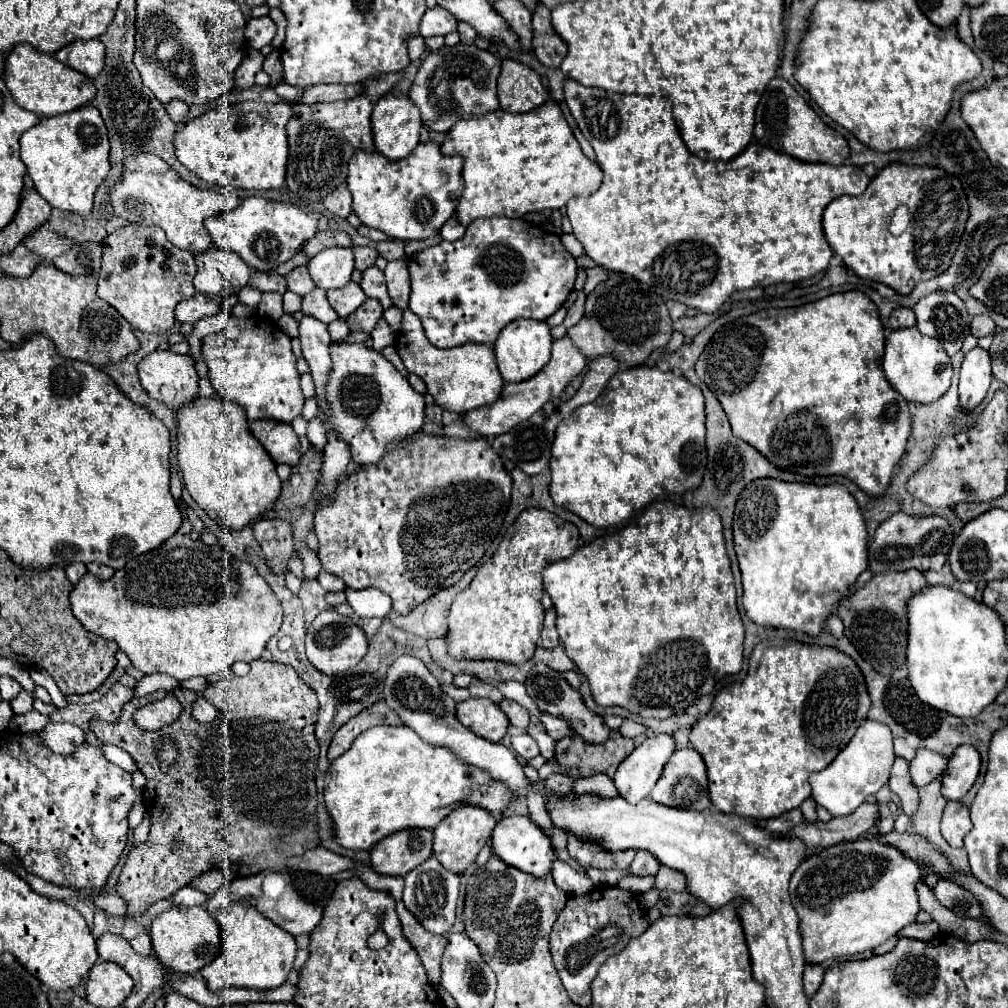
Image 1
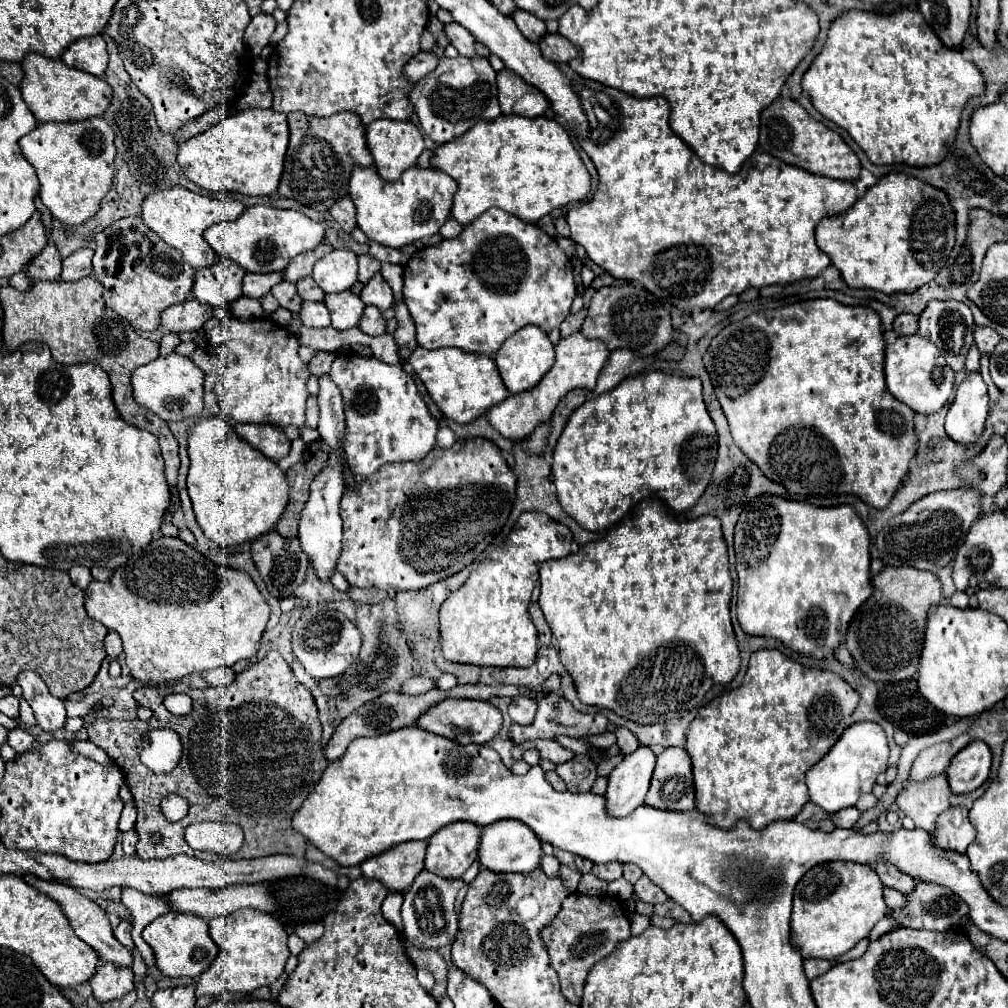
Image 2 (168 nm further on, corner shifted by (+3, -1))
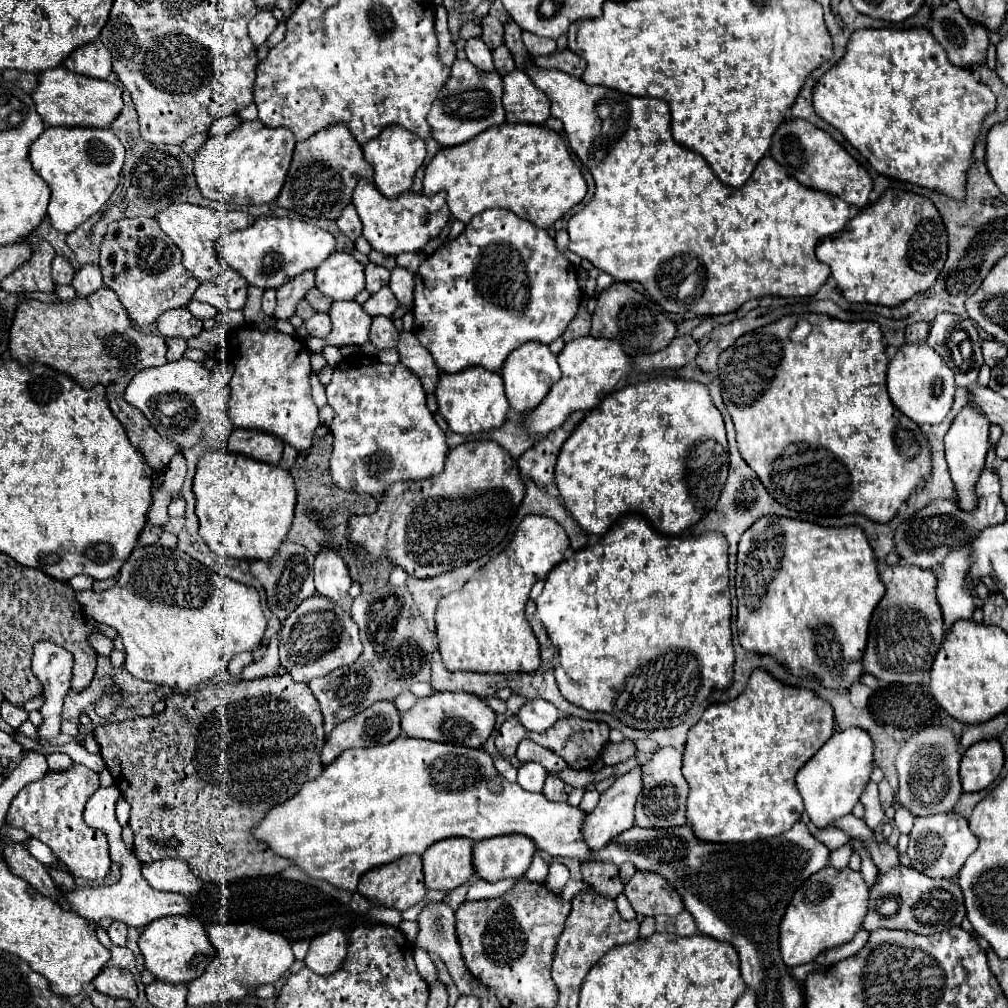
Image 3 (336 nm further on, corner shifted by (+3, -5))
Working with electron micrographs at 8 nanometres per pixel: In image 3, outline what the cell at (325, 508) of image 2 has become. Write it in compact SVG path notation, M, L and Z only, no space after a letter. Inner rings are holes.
M323 547L315 555L315 587L319 595L331 601L345 597L351 587L349 569L343 557L339 557L339 553L331 547Z

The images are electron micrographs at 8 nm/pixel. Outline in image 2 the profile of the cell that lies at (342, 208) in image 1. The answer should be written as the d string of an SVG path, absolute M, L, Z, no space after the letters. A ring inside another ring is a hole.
M343 197L343 201L337 201L331 209L329 209L331 217L341 225L343 231L351 233L357 227L357 219L355 219L355 205L351 201L351 197Z

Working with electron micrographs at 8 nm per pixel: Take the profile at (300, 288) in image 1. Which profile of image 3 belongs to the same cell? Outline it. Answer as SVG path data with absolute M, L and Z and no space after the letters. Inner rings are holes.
M309 289L307 291L307 303L315 309L315 311L323 311L323 313L327 313L329 311L329 307L331 307L331 303L333 303L333 299L331 297L325 297L319 289Z

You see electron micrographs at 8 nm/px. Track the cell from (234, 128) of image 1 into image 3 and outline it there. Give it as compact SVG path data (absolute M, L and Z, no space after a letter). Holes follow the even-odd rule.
M243 121L233 133L209 137L193 155L193 173L207 199L235 205L263 205L277 199L295 147L289 129L271 129L261 121Z

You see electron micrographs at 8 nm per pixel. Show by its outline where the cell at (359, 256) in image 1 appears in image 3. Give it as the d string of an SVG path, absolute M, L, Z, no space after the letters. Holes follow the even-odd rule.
M369 263L367 267L365 267L365 277L367 277L367 291L369 293L377 293L383 285L387 285L389 283L389 271L385 269L385 267L381 267L381 265L375 265L375 263Z

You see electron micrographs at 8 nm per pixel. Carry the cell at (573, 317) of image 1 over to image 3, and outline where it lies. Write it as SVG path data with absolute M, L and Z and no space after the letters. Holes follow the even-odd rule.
M579 311L575 315L575 319L571 321L569 329L563 333L563 339L565 339L565 343L569 343L577 337L585 337L585 335L589 335L589 329L591 329L591 315L587 311Z

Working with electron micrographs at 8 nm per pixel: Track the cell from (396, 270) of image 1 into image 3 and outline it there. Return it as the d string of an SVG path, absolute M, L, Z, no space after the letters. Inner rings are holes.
M401 333L397 349L401 355L401 363L421 379L425 393L433 393L439 379L439 369L431 353L417 341L413 333Z

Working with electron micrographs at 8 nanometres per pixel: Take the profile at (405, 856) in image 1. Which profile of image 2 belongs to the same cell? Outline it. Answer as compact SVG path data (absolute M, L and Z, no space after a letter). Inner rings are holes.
M425 841L395 845L395 849L391 849L391 853L383 853L383 857L369 857L361 865L361 873L367 879L377 879L393 893L405 893L423 871L425 849Z

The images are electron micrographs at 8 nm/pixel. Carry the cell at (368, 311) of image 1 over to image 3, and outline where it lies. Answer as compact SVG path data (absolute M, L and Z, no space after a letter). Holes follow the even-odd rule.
M373 317L373 325L371 325L371 333L369 333L369 341L377 347L377 349L391 349L397 345L397 337L399 333L393 327L393 321L389 317Z

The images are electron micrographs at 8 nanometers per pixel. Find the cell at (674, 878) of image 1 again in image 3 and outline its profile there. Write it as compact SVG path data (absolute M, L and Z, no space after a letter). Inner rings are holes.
M637 871L625 885L625 895L641 915L677 915L683 911L683 903L675 889L653 873Z

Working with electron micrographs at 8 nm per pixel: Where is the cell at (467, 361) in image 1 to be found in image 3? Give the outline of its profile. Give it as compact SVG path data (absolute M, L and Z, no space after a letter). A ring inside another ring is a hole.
M467 367L459 373L441 373L435 387L435 397L439 413L449 423L449 429L461 435L499 427L505 421L509 409L501 375L497 371L487 371L483 367Z

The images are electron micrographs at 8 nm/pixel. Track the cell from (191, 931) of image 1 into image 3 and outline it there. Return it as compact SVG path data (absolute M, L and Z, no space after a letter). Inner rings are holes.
M161 917L149 923L139 937L139 949L145 957L145 969L167 983L189 983L215 959L215 947L195 917Z

